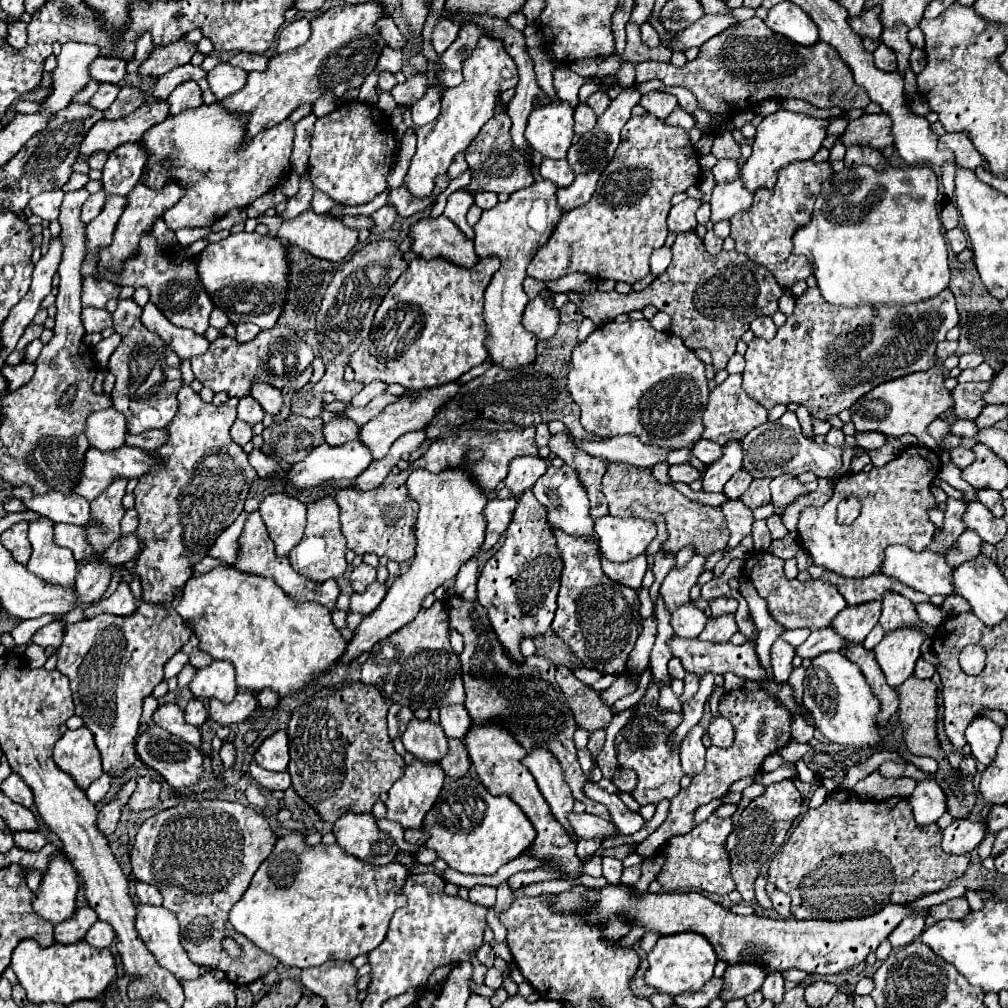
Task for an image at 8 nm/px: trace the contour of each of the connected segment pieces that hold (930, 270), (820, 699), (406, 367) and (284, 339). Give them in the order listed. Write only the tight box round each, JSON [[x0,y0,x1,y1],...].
[[794,166,950,308],[804,652,882,748],[350,256,500,390],[192,326,314,396]]

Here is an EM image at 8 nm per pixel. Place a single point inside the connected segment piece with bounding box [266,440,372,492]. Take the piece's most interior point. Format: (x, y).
(324, 464)

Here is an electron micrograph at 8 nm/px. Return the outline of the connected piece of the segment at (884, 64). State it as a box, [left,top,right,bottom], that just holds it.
[874,44,896,72]

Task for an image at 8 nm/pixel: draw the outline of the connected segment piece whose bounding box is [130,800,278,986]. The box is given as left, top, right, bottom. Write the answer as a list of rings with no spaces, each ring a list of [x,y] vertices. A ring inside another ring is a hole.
[[[182,800],[174,808],[150,816],[138,830],[130,850],[132,876],[154,884],[164,896],[164,908],[174,912],[180,922],[180,942],[190,960],[200,966],[218,968],[236,986],[266,976],[278,960],[238,934],[230,922],[230,908],[242,898],[258,866],[270,856],[278,836],[272,832],[264,814],[228,800]],[[232,936],[242,948],[244,958],[232,960],[222,950],[222,938]]]

